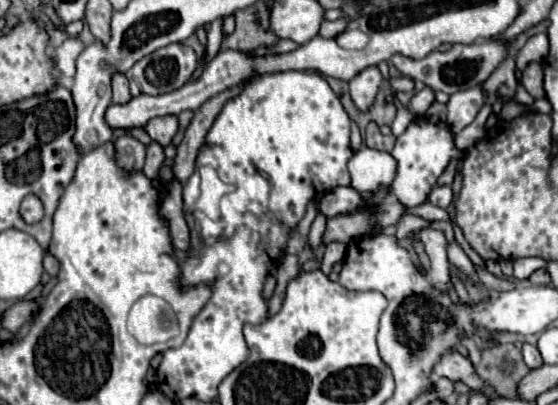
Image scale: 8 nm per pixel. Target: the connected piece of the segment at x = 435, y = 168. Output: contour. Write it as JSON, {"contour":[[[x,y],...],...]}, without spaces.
{"contour":[[[416,118],[412,121],[405,132],[397,137],[391,154],[398,162],[398,176],[392,184],[392,192],[404,206],[418,206],[426,202],[428,192],[442,176],[448,162],[452,158],[464,158],[464,152],[458,150],[454,144],[454,134],[450,132],[450,128],[444,124],[432,124],[426,118]]]}

